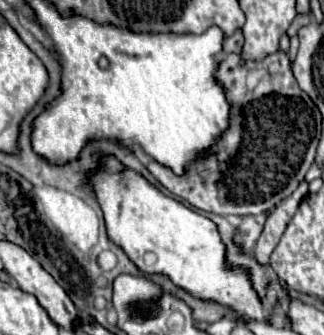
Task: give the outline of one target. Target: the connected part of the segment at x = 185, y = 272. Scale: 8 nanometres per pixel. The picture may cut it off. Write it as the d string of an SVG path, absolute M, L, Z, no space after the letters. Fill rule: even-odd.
M108 157L106 167L92 177L92 189L104 211L108 237L120 245L144 273L164 273L192 295L200 299L214 299L232 307L234 315L240 319L284 319L280 305L274 305L274 309L268 311L260 303L242 269L226 271L226 247L210 219L194 213L180 201L166 197L134 171L122 171L120 163L112 157Z

